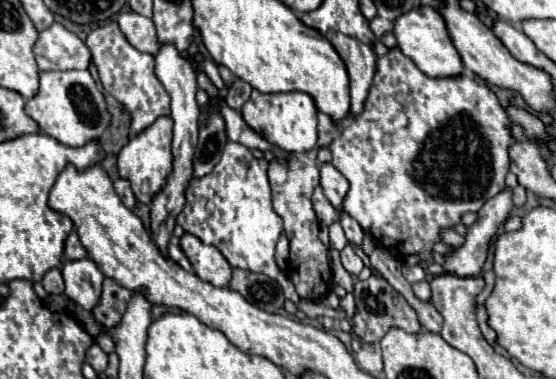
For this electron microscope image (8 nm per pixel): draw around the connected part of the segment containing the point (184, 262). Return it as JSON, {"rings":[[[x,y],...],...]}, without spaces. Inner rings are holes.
{"rings":[[[173,236],[171,240],[169,240],[169,246],[167,246],[167,252],[169,252],[169,258],[171,260],[175,260],[181,268],[185,268],[187,272],[191,270],[191,264],[189,264],[189,260],[187,260],[187,256],[183,254],[183,250],[181,250],[181,246],[179,246],[179,240]]]}

